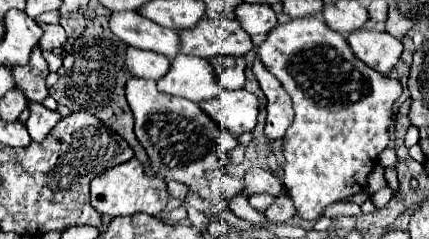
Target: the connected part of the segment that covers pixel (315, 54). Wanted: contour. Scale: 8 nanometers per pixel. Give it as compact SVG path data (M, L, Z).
M298 18L286 24L278 24L268 32L266 42L258 48L262 64L282 82L284 90L294 102L296 118L284 134L282 154L284 154L284 176L282 184L286 194L292 198L296 214L304 220L318 220L328 204L350 198L368 186L368 174L378 162L378 154L390 142L390 122L392 104L400 98L402 86L396 78L376 74L370 66L360 62L346 38L330 30L322 18Z

